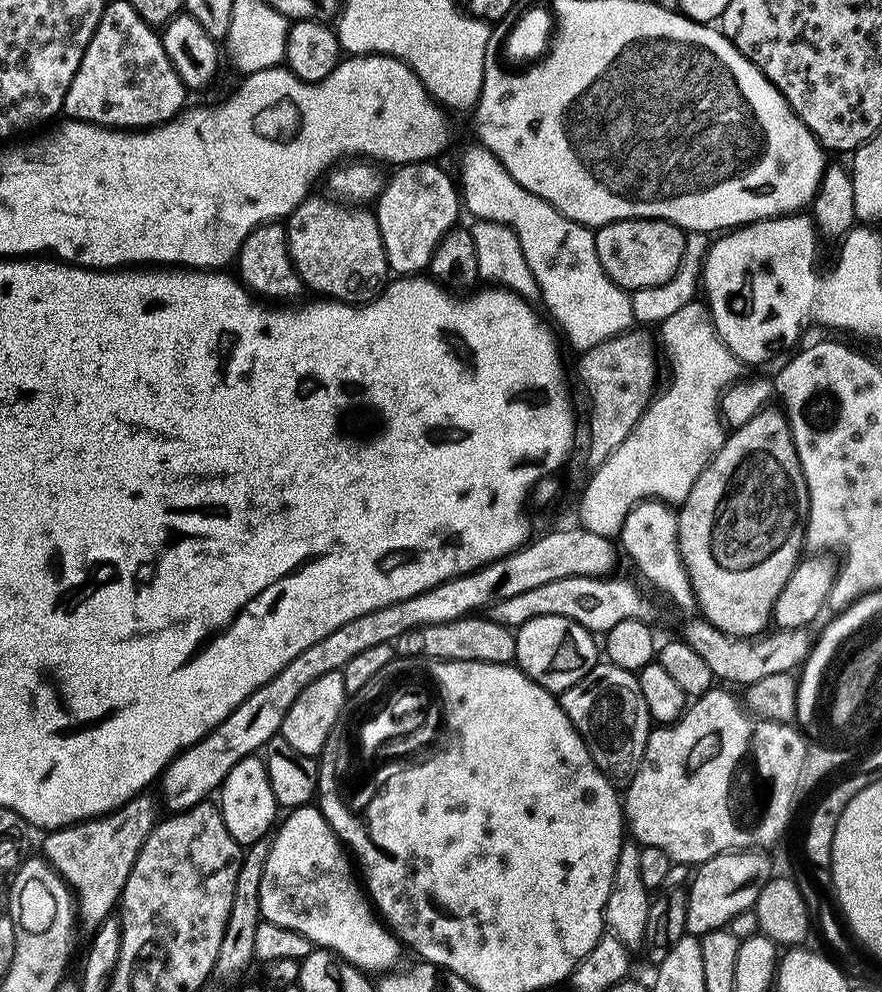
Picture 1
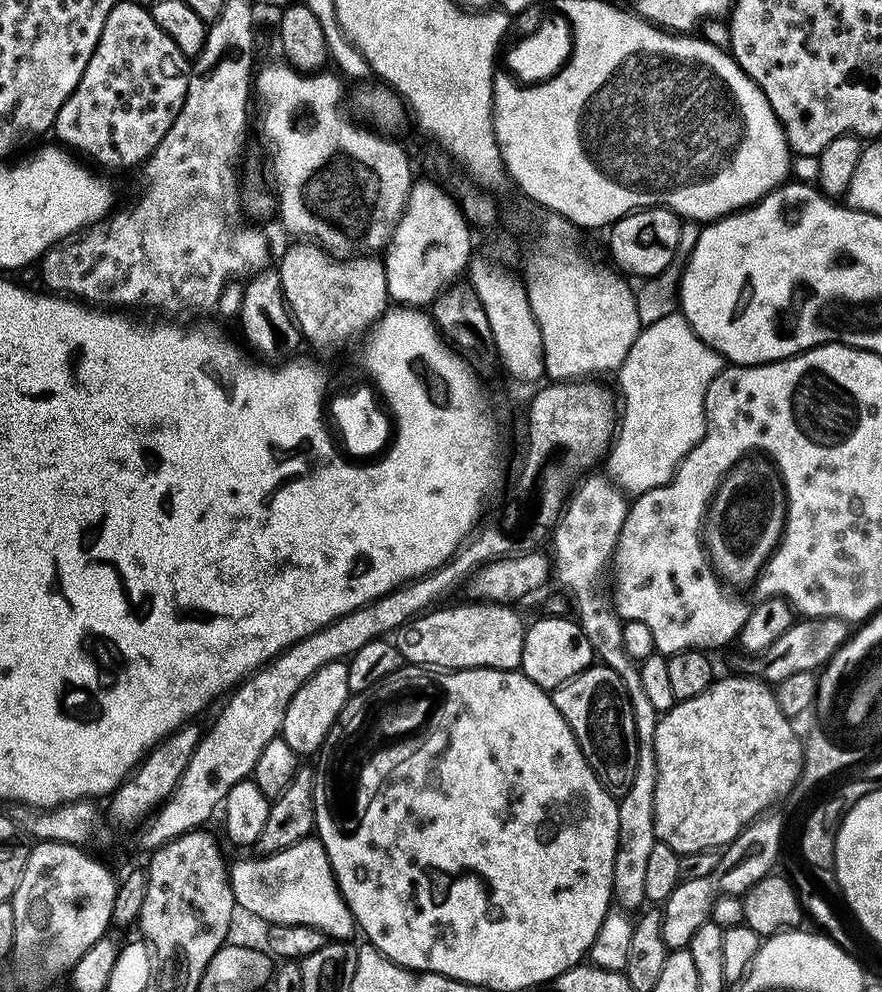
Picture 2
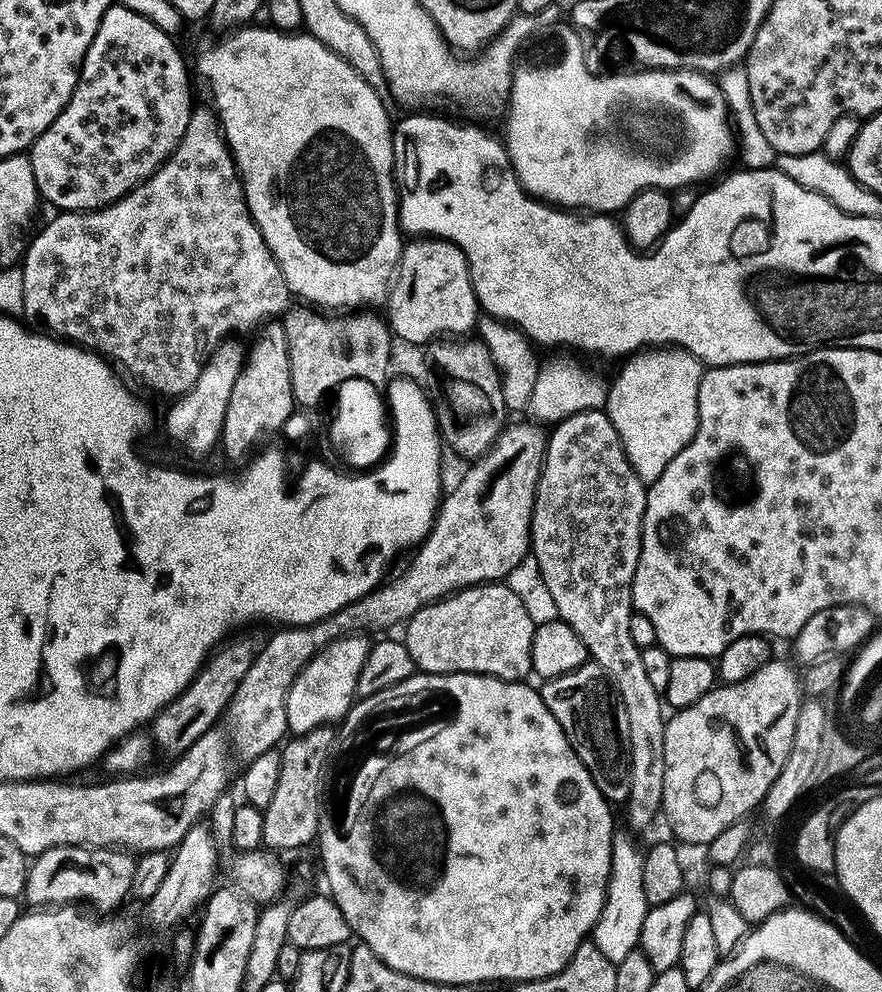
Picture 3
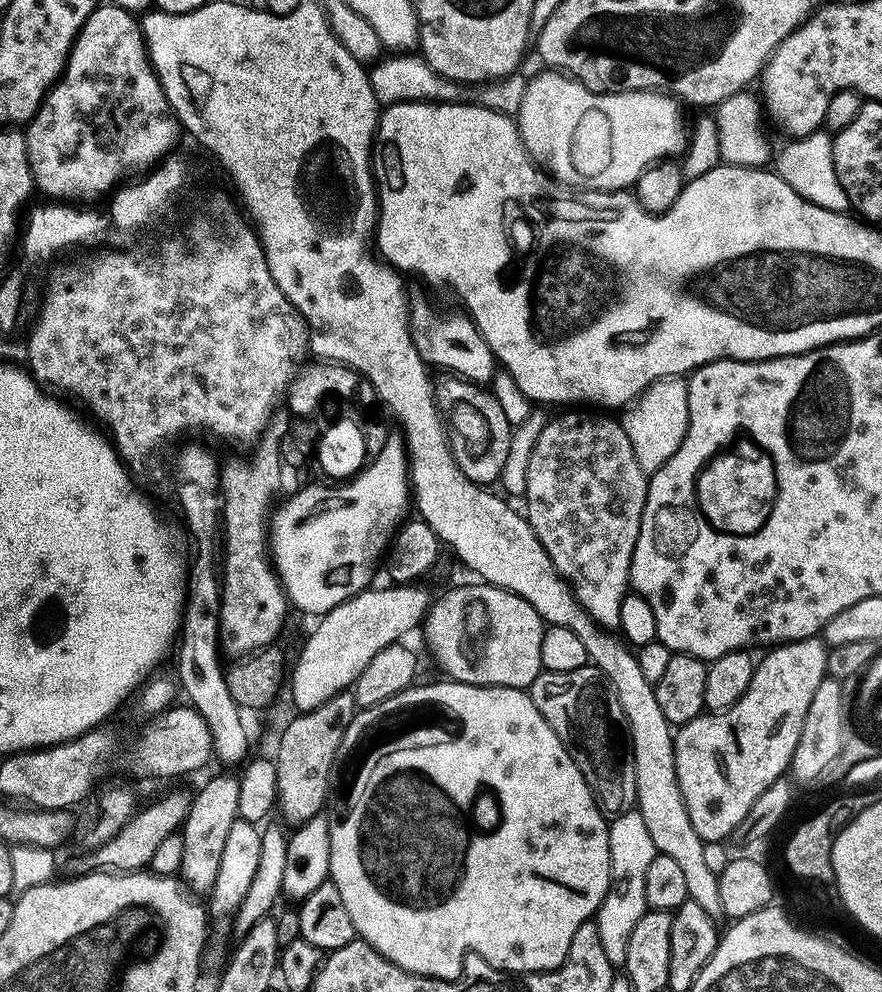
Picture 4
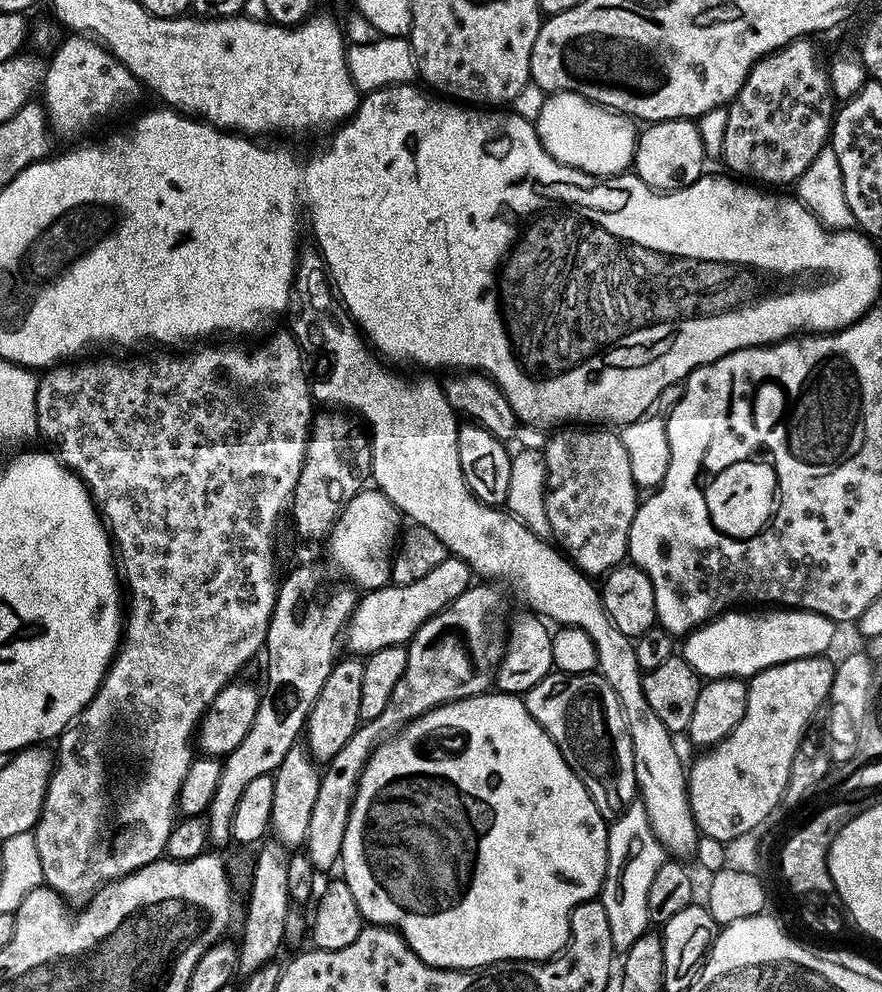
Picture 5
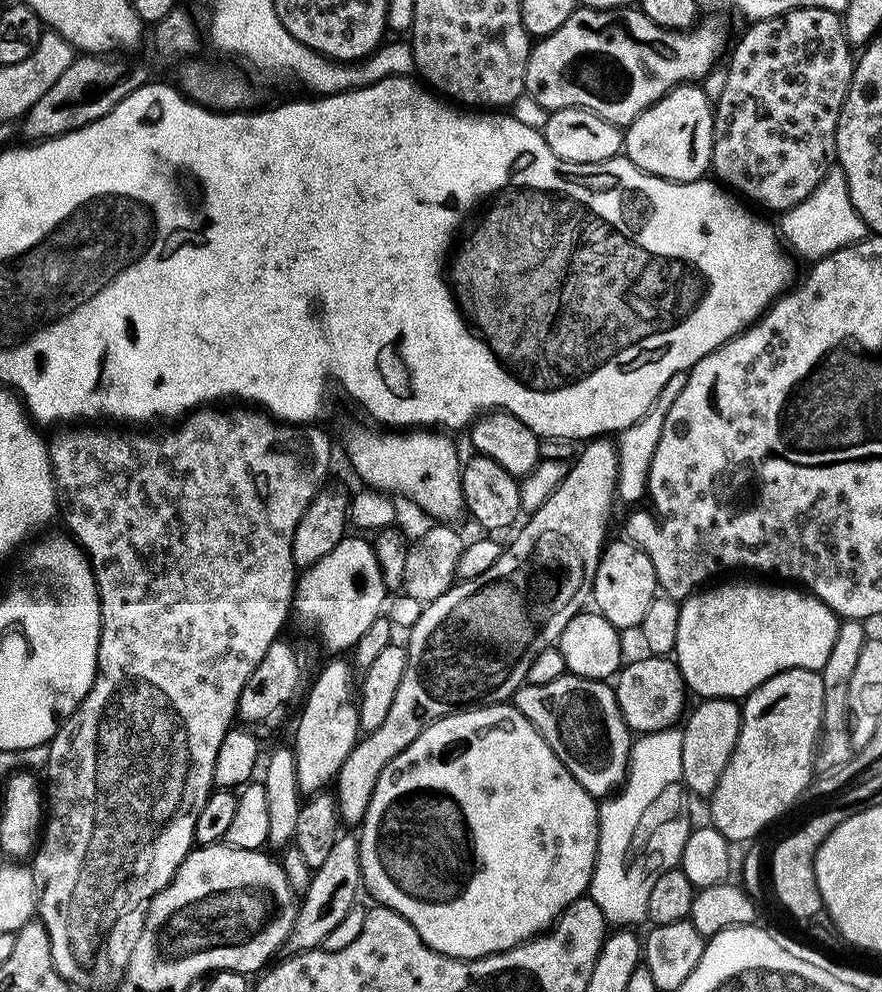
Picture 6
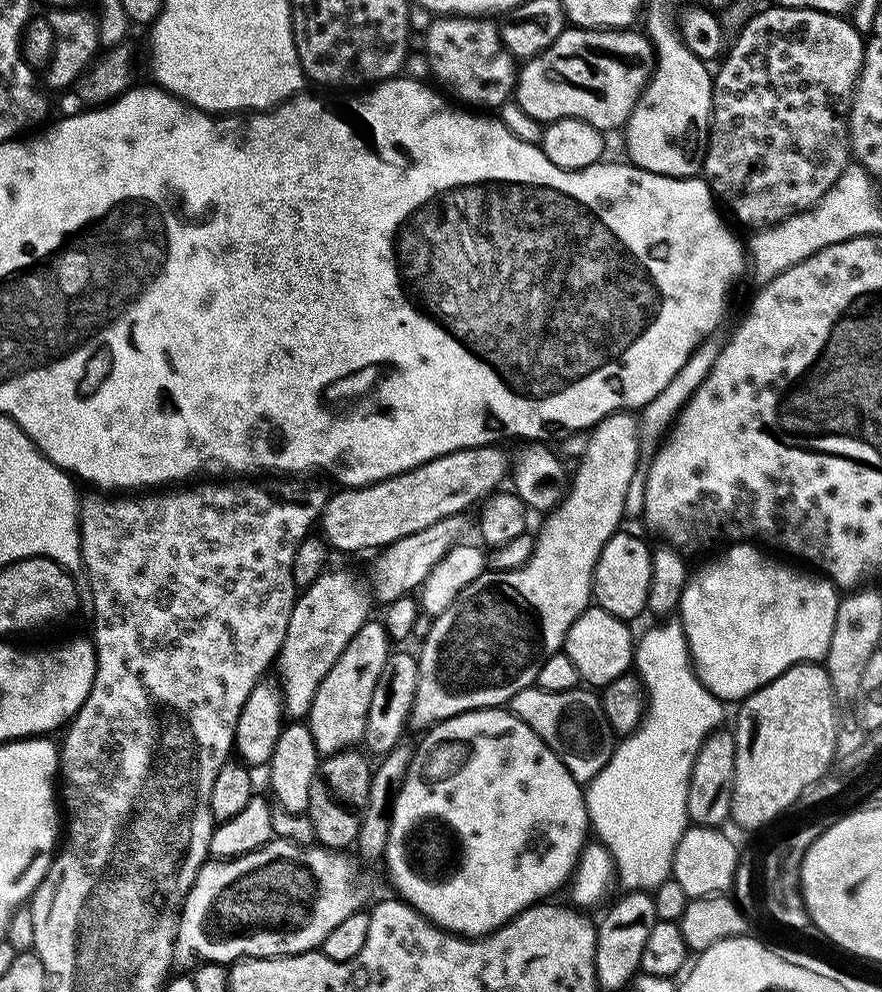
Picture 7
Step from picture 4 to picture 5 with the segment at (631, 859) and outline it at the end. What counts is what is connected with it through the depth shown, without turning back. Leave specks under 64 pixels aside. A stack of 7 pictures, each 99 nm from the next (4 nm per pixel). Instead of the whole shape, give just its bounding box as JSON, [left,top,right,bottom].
[602,806,665,954]

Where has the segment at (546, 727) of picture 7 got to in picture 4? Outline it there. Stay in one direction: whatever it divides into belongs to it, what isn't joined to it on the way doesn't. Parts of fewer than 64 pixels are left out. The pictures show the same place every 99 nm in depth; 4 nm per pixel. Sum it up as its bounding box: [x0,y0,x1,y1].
[530,666,640,818]

